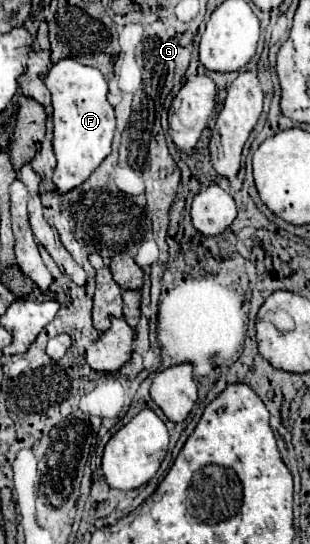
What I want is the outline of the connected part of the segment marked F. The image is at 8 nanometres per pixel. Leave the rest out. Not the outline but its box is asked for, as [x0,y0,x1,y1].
[45,59,115,193]

